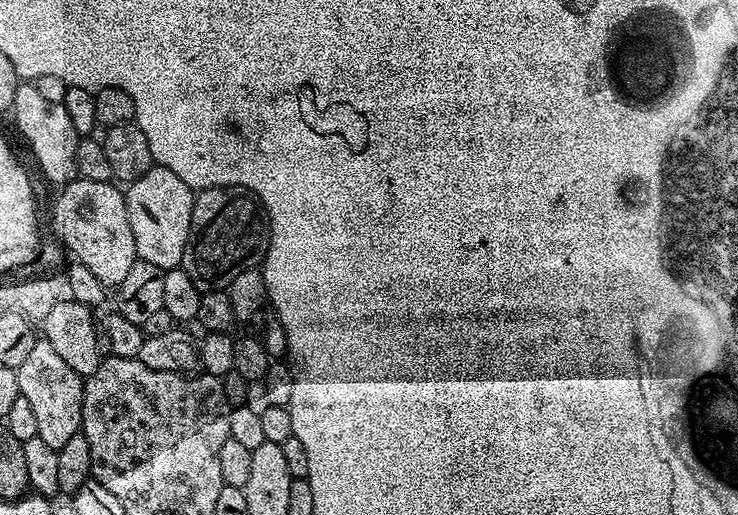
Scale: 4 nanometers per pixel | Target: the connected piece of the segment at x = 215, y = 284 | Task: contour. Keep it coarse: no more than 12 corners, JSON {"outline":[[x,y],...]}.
{"outline":[[252,193],[194,196],[180,267],[202,294],[263,265],[268,214]]}

